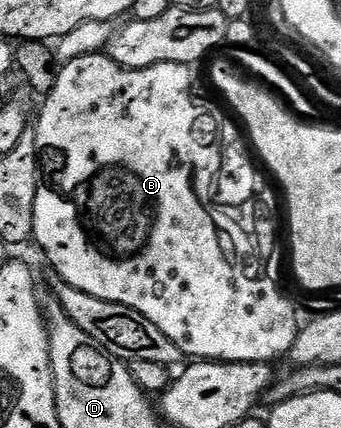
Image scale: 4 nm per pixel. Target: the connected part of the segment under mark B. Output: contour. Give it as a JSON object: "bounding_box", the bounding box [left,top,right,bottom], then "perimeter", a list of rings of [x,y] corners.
{"bounding_box":[33,52,299,364],"perimeter":[[[105,52],[79,56],[57,70],[55,84],[51,92],[44,95],[41,115],[35,119],[41,181],[35,192],[33,238],[41,245],[46,260],[53,265],[52,273],[56,277],[71,284],[71,288],[79,288],[79,292],[87,292],[87,296],[99,296],[99,300],[111,300],[115,304],[135,308],[135,312],[147,316],[147,320],[151,320],[151,324],[155,324],[155,328],[159,328],[159,332],[163,332],[163,336],[167,336],[171,344],[179,347],[186,359],[273,364],[276,363],[276,358],[281,358],[284,354],[286,357],[292,351],[299,333],[297,310],[285,299],[285,294],[277,283],[277,277],[281,274],[281,258],[277,255],[279,198],[278,195],[277,198],[273,195],[274,187],[268,186],[264,173],[259,176],[253,174],[253,190],[243,202],[227,204],[219,198],[221,172],[229,150],[239,152],[239,156],[251,154],[238,123],[215,103],[193,95],[193,90],[189,87],[189,81],[193,78],[191,71],[183,64],[155,64],[151,68],[132,70],[115,64],[113,57]]]}

